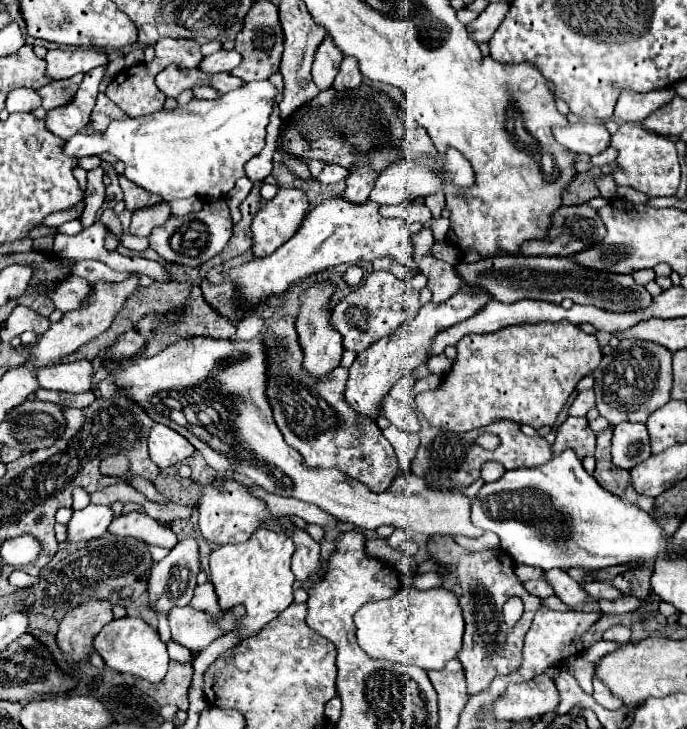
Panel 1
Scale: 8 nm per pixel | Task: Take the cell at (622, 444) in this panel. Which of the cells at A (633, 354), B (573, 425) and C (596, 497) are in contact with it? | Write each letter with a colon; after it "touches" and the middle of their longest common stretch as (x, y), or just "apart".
A: touches (631, 421)
B: apart
C: apart

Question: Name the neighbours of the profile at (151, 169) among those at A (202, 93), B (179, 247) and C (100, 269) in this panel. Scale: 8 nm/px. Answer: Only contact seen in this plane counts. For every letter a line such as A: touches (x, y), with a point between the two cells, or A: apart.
A: touches (206, 99)
B: touches (215, 198)
C: apart

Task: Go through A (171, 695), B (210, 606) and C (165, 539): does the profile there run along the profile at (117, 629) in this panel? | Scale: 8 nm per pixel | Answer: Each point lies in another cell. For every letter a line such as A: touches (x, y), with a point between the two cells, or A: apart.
A: touches (160, 680)
B: apart
C: apart

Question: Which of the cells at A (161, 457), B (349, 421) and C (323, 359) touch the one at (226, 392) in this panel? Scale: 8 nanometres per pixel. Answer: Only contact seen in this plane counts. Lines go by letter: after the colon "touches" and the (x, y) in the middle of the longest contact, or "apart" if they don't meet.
A: touches (178, 433)
B: touches (293, 447)
C: apart

